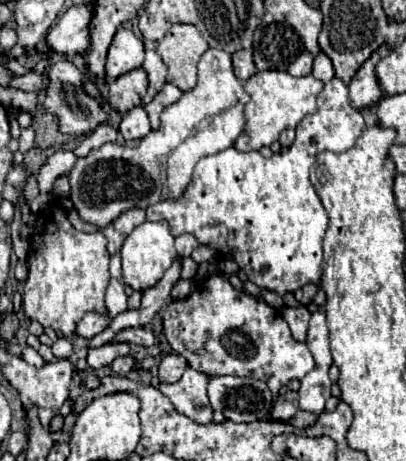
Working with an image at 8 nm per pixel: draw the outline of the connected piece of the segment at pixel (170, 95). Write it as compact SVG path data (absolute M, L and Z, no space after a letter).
M166 83L166 85L160 89L160 93L158 93L148 105L144 105L144 109L146 109L148 117L150 117L152 129L158 129L158 125L160 125L160 113L162 113L168 105L172 105L174 101L178 101L180 97L182 97L182 91L180 91L178 87L174 87L174 85L170 85L170 83Z

